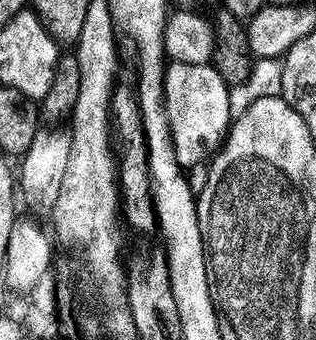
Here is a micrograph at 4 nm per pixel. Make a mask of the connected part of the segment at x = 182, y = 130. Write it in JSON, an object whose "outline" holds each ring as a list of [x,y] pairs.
{"outline":[[[171,62],[166,67],[166,77],[162,79],[163,94],[167,97],[167,115],[165,121],[169,127],[170,145],[174,158],[184,171],[191,172],[194,166],[207,164],[223,149],[224,142],[231,133],[233,113],[231,107],[232,87],[228,86],[226,77],[220,74],[214,65],[197,66]]]}

